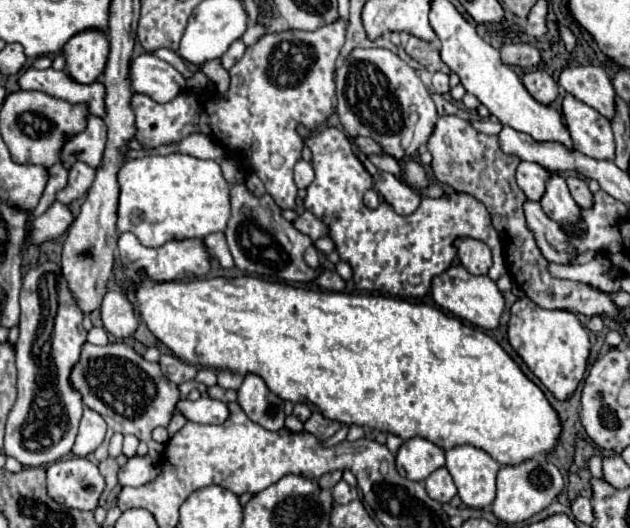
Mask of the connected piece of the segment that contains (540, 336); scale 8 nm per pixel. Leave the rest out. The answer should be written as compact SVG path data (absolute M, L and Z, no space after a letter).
M528 297L512 305L508 323L508 341L528 369L542 381L542 385L558 399L566 401L580 385L590 357L590 339L578 317L570 311L542 311Z

